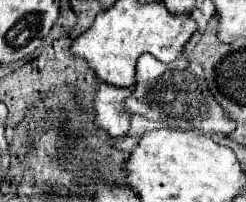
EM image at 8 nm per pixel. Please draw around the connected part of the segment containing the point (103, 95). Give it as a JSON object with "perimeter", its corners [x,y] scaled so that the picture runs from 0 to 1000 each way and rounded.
{"perimeter":[[[411,406],[386,465],[386,554],[394,554],[394,614],[435,644],[459,683],[500,683],[500,564],[508,545],[508,485],[541,455],[533,436],[476,436],[451,416]]]}

